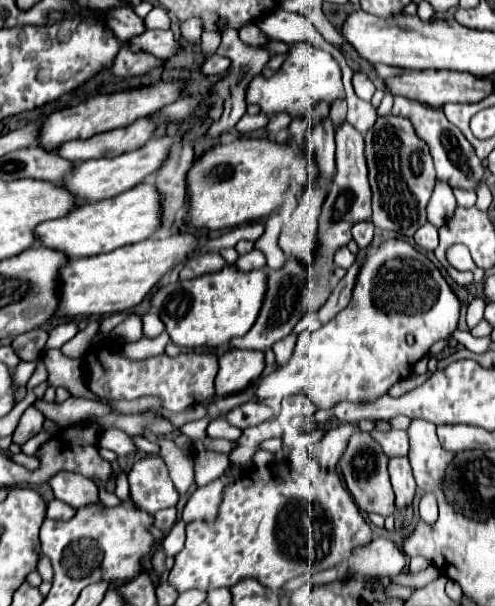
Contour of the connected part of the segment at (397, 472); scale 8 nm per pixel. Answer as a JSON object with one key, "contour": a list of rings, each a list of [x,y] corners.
{"contour":[[[395,457],[389,461],[389,475],[395,491],[395,507],[407,509],[415,497],[415,479],[407,457]]]}

